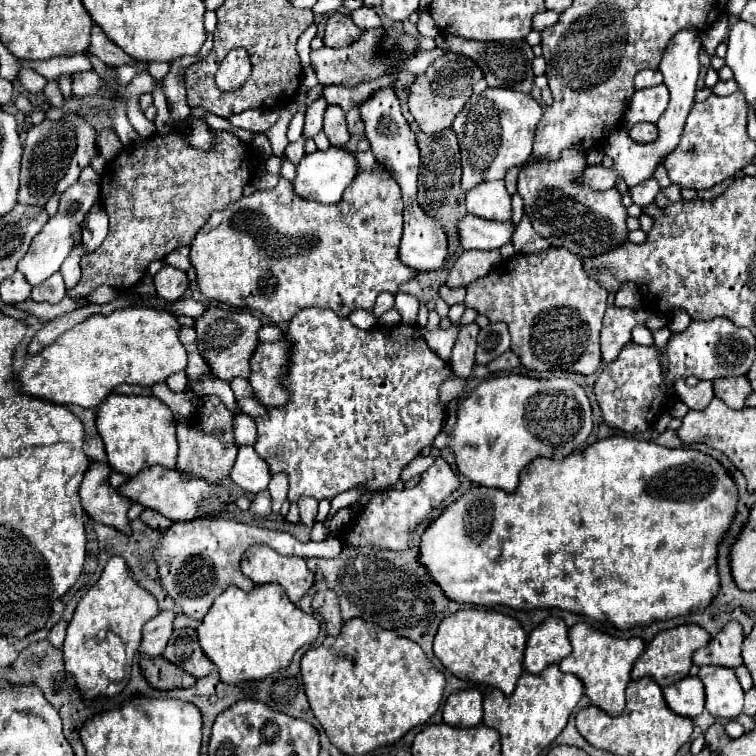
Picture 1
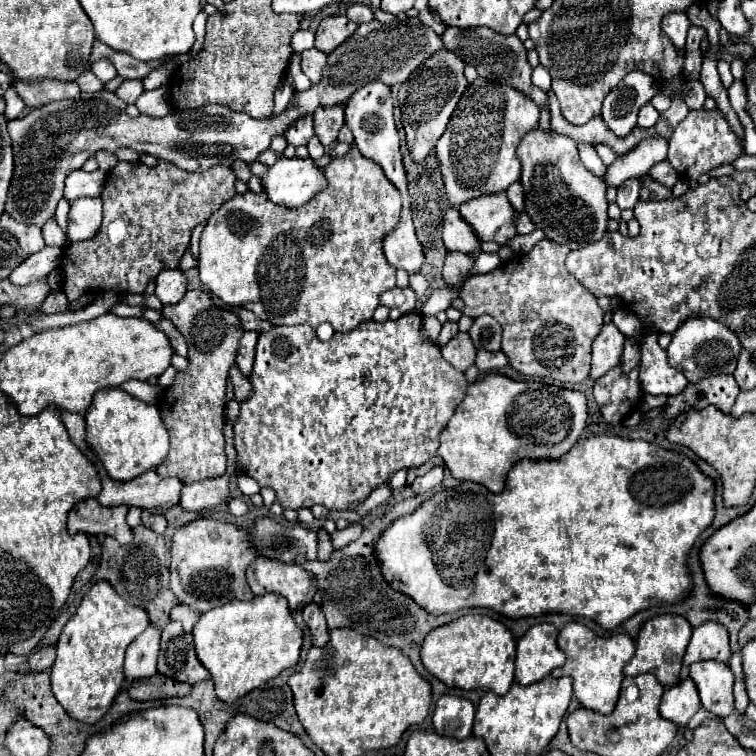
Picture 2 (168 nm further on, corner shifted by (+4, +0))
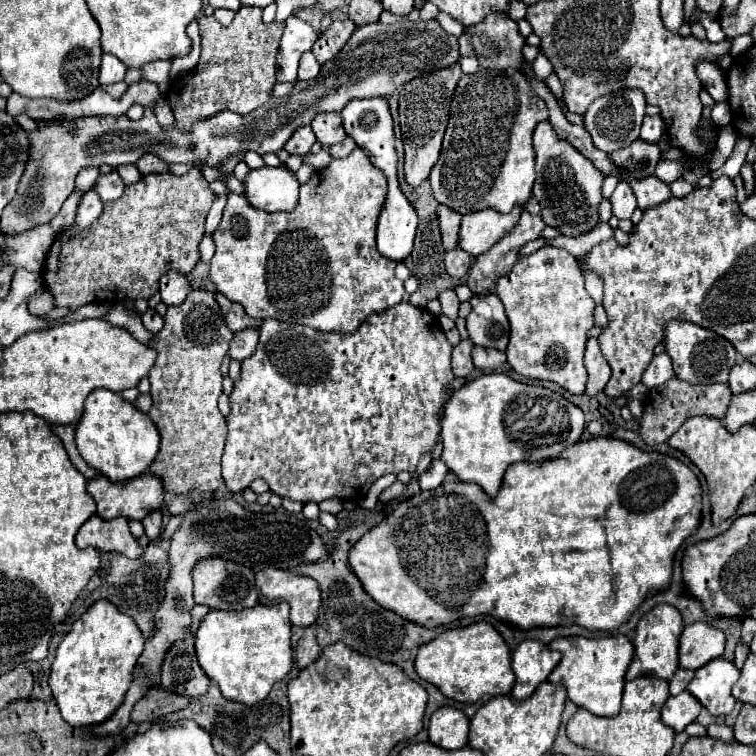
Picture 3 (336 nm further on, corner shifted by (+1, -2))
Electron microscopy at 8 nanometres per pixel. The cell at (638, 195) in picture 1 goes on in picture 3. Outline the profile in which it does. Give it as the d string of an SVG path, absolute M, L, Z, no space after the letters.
M619 182L619 186L615 188L613 196L611 196L611 210L613 210L613 216L617 216L619 220L623 218L631 218L631 214L635 212L637 208L637 200L635 200L635 194L631 190L631 186L627 182Z

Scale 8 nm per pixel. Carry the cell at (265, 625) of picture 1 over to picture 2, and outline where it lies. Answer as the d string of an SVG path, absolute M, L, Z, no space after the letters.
M270 592L248 602L230 600L224 606L212 608L194 624L192 636L198 660L212 674L216 696L224 702L234 702L282 670L294 668L300 658L304 632L292 618L286 600Z

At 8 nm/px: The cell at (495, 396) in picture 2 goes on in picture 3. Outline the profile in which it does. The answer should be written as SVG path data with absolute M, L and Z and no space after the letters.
M481 374L479 378L467 382L461 390L455 390L445 406L445 416L441 422L441 438L443 438L443 454L441 460L447 464L451 472L457 474L463 482L479 484L489 496L495 496L507 466L521 460L547 460L557 458L567 446L575 444L585 430L585 414L561 394L547 390L543 386L531 386L523 382L515 382L507 374Z

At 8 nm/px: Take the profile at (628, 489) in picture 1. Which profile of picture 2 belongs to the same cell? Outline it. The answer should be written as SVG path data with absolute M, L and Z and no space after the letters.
M594 436L586 438L574 448L558 458L558 460L518 460L506 480L506 488L502 494L492 494L486 486L476 482L460 482L454 488L446 488L434 494L428 502L424 502L414 514L398 518L378 540L378 560L382 562L382 574L394 584L400 592L406 592L414 598L422 608L434 614L456 612L460 608L490 608L508 618L524 618L524 616L540 616L540 614L568 614L568 616L586 616L600 624L602 628L616 628L624 620L634 614L648 610L660 604L674 604L674 600L684 600L692 590L692 574L688 570L688 554L700 534L714 520L714 496L716 484L710 476L706 476L688 456L672 450L664 450L656 444L644 440L630 440L620 436Z

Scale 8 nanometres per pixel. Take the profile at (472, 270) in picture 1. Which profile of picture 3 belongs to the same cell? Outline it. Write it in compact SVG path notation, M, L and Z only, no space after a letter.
M461 248L447 250L445 252L445 268L447 268L449 276L463 278L469 272L469 268L471 268L471 256L465 250L461 250Z

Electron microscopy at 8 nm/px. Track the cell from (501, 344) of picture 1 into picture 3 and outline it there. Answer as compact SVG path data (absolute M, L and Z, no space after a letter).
M473 296L471 314L467 316L469 338L477 346L489 346L505 352L509 344L509 320L497 296Z

